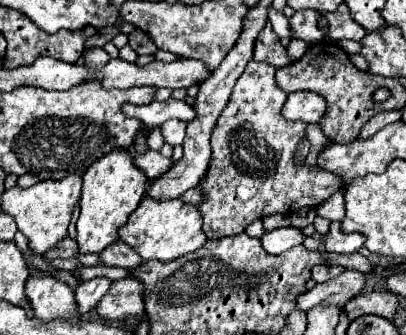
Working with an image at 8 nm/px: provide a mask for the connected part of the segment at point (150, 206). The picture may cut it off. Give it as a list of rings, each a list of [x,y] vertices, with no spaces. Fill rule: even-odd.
[[[144,197],[136,211],[128,217],[126,225],[120,227],[120,241],[130,245],[142,257],[142,261],[170,261],[200,249],[206,237],[202,233],[202,217],[194,205],[182,203],[180,199],[154,201]]]

